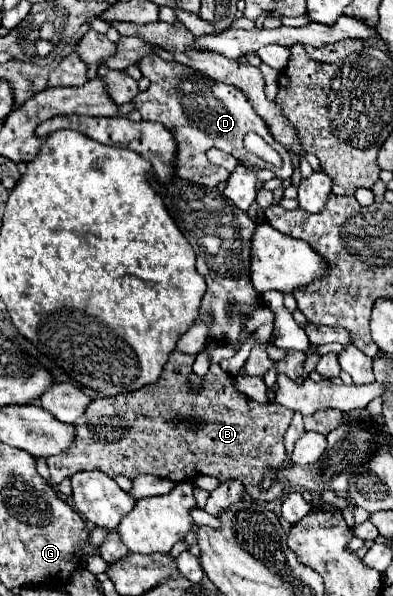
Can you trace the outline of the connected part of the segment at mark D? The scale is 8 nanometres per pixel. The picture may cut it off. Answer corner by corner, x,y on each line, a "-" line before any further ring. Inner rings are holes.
145,54
137,62
137,68
145,78
151,80
151,86
147,92
139,92
131,102
141,112
143,120
161,122
173,134
177,142
177,160
175,160
177,176
209,188
215,188
219,182
227,182
229,172
221,166
211,164
205,156
209,148
219,148
223,152
233,154
241,164
249,162
261,168
271,168
275,176
281,180
291,178
293,162
287,150
271,138
267,124
263,122
263,118
259,118
259,114
255,114
255,108
251,106
251,102
247,102
247,96
243,96
239,88
227,86
223,82
215,82
213,78
207,78
205,74
199,74
197,70
191,70
189,66
183,66
179,62
165,62
157,54
-
247,132
259,134
273,150
279,152
279,156
283,158
281,168
275,168
273,164
245,150
243,138

